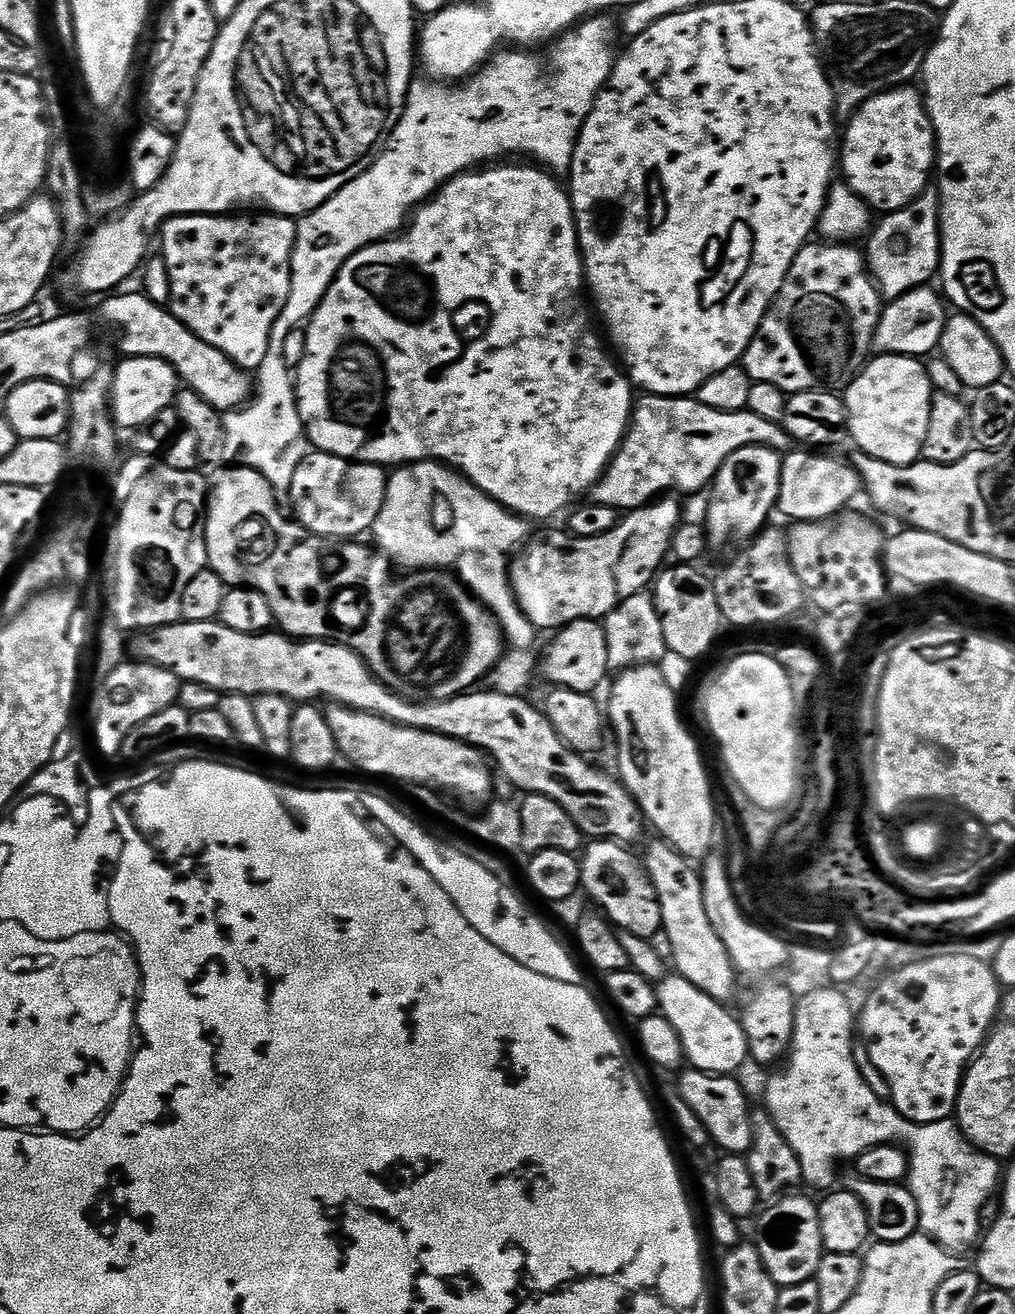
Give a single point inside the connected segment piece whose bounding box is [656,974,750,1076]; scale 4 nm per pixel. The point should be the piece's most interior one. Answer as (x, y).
(713, 1040)

